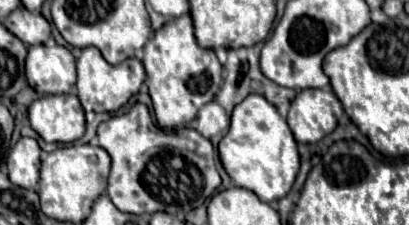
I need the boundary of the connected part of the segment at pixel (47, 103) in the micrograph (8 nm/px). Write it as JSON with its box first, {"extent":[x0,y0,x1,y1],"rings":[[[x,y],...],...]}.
{"extent":[28,95,84,143],"rings":[[[46,95],[28,109],[32,129],[46,143],[74,143],[84,135],[84,109],[76,95]]]}

